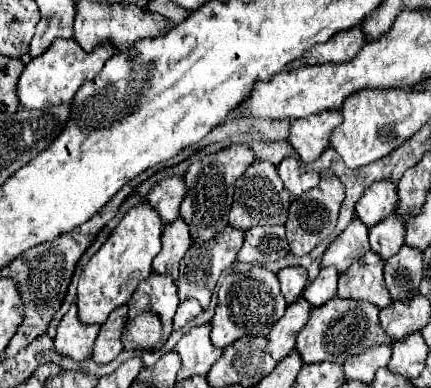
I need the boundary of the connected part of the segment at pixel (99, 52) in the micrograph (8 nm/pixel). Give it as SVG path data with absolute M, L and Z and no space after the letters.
M68 38L68 40L56 40L44 54L32 58L18 84L16 84L16 96L18 96L18 102L22 108L26 110L40 110L40 108L48 108L48 106L58 106L58 104L64 104L64 102L72 102L74 94L78 92L78 88L92 80L92 76L96 76L104 62L112 56L112 48L108 48L104 44L104 48L96 48L96 52L84 52L80 48L80 44L76 44L74 38Z

